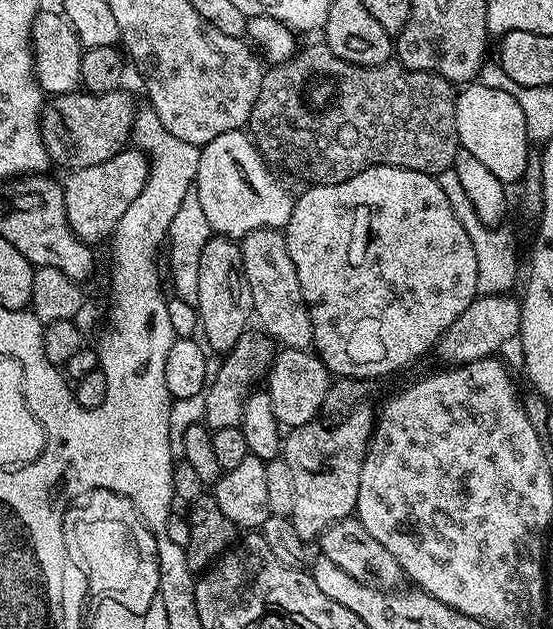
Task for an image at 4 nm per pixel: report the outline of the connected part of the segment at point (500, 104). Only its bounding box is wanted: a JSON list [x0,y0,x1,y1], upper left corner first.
[456,81,529,185]

